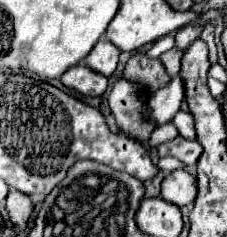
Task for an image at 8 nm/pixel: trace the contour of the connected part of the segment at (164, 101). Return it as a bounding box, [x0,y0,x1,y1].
[147,76,185,126]

